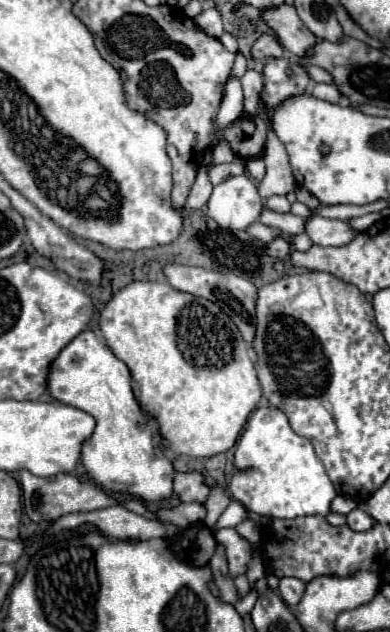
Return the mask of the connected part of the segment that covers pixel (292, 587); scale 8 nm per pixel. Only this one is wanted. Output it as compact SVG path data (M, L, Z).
M283 577L279 583L279 595L293 609L305 591L305 583L297 577Z

